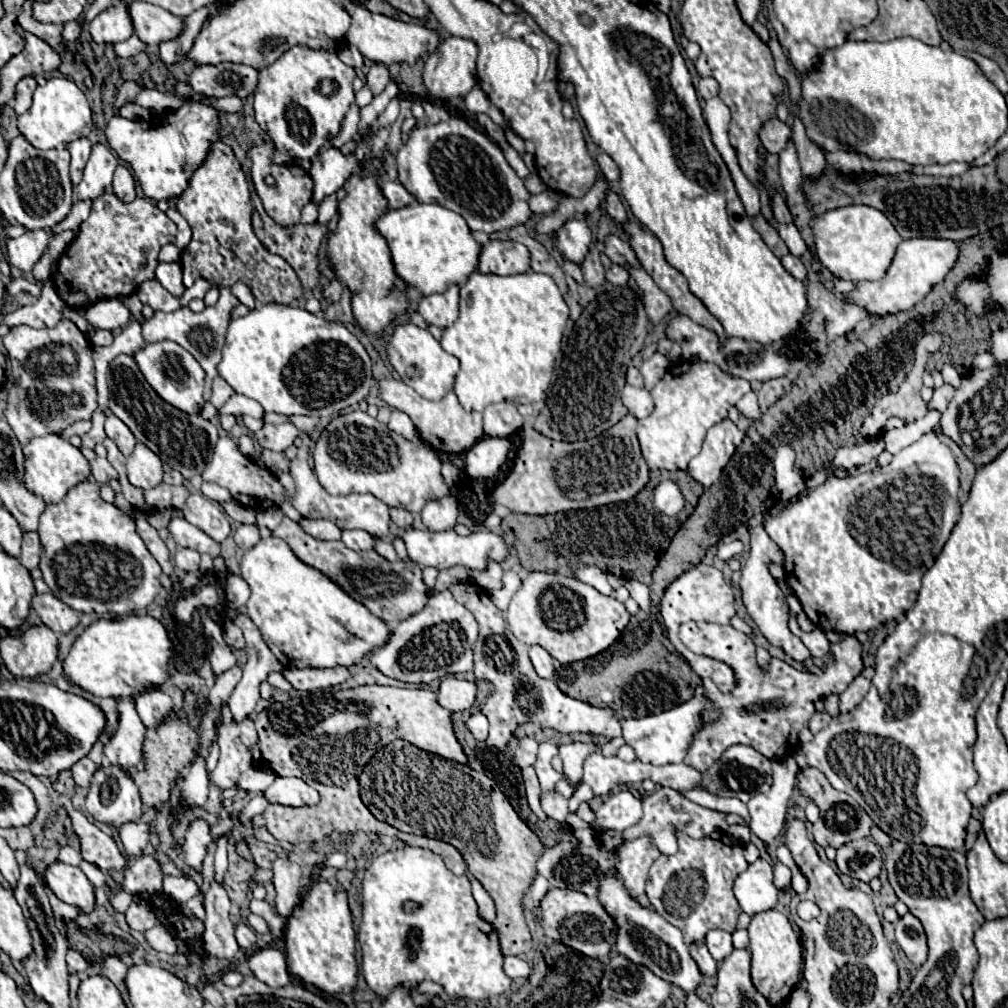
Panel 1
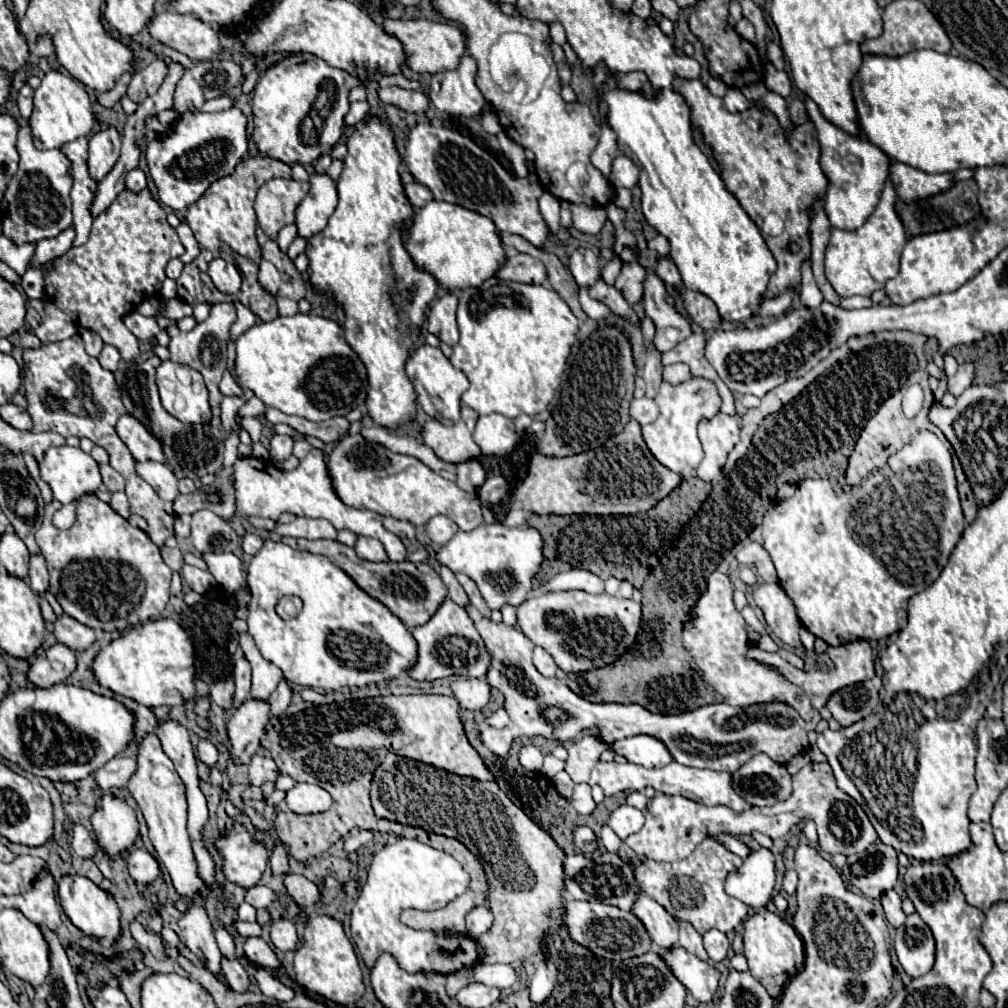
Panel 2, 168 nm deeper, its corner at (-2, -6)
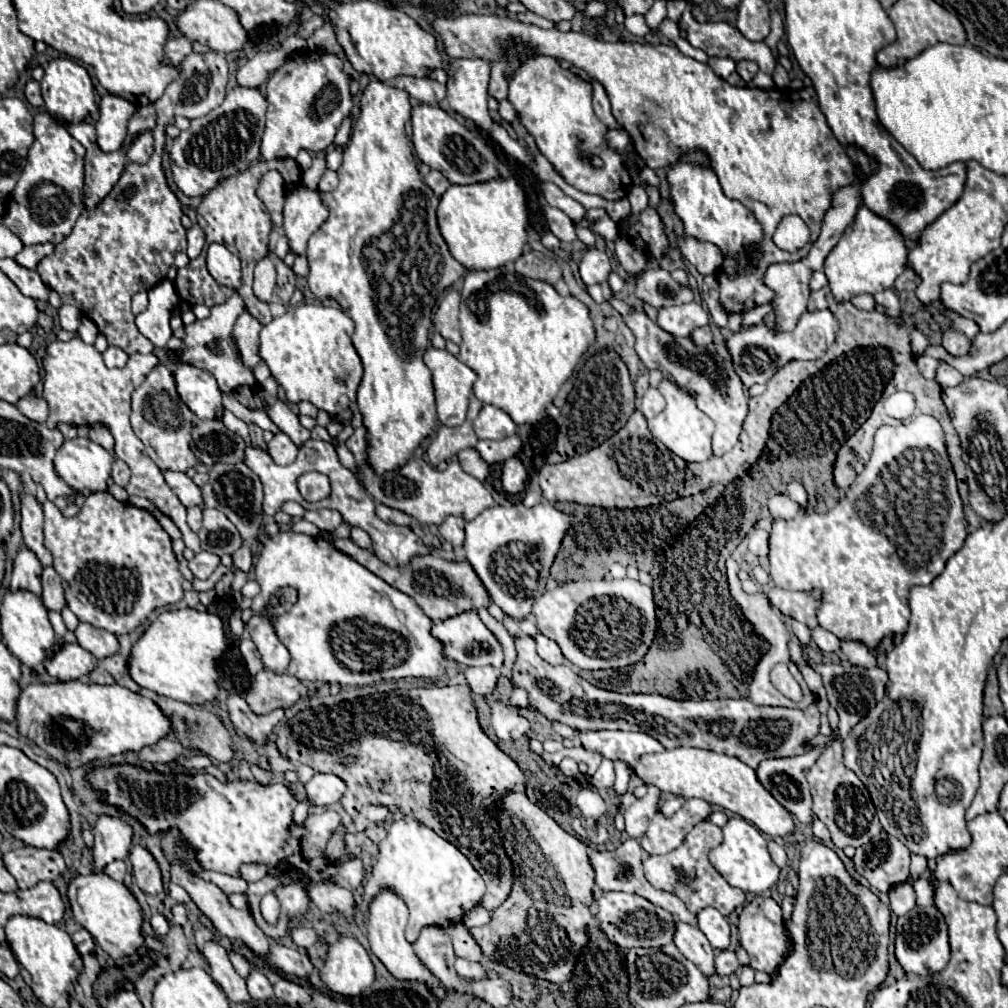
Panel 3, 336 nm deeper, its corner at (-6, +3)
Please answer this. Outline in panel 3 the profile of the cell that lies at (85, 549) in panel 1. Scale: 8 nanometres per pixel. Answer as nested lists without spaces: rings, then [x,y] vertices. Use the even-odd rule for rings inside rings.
[[[93,492],[91,496],[87,496],[79,512],[71,518],[63,516],[63,512],[49,500],[45,502],[43,510],[45,546],[53,554],[55,572],[65,580],[63,588],[67,606],[81,622],[119,636],[129,634],[145,624],[155,608],[181,602],[183,576],[171,548],[171,538],[151,512],[135,508],[129,502],[119,502],[109,492]]]

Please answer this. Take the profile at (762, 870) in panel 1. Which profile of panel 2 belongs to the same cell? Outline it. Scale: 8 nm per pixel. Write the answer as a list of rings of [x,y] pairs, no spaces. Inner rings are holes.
[[[761,847],[743,861],[741,869],[729,873],[725,881],[725,891],[727,895],[743,901],[747,907],[759,911],[771,901],[773,885],[775,885],[775,857],[769,849]]]

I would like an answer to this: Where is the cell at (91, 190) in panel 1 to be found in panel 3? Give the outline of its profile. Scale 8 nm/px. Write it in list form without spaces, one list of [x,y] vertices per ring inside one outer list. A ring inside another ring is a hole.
[[[107,94],[101,98],[99,110],[101,118],[95,124],[99,148],[103,152],[119,150],[127,136],[127,122],[131,120],[131,114],[135,114],[135,106],[123,98]]]

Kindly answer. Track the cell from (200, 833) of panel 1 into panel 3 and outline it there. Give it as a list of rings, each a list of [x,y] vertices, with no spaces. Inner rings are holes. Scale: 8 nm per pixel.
[[[207,942],[203,948],[203,956],[211,964],[213,980],[223,988],[223,992],[227,994],[227,998],[231,1002],[243,1004],[243,1002],[251,1000],[245,980],[235,972],[235,968],[231,966],[231,962],[227,958],[227,952],[217,942]]]

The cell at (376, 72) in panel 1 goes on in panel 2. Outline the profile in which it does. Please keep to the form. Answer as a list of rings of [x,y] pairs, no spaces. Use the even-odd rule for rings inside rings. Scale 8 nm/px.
[[[379,87],[377,93],[383,103],[401,107],[409,113],[423,113],[429,103],[429,99],[421,91],[407,91],[401,87]]]

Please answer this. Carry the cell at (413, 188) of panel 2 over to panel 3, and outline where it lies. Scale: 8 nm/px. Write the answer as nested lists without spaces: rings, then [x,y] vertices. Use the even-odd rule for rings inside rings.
[[[431,170],[423,180],[425,180],[425,184],[427,184],[427,186],[437,194],[437,196],[443,196],[445,190],[449,188],[447,178],[445,178],[441,172],[437,172],[437,170]]]

